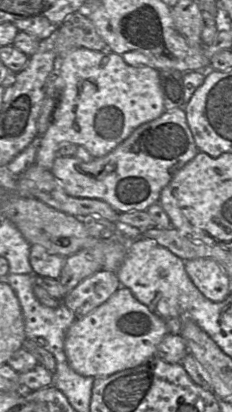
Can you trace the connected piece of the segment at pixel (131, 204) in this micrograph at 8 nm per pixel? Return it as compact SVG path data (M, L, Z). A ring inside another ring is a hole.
M176 108L140 125L110 153L91 162L58 155L51 171L72 197L103 200L119 213L144 211L159 201L161 190L174 173L198 152L185 110Z

